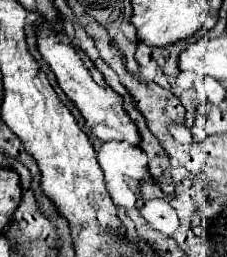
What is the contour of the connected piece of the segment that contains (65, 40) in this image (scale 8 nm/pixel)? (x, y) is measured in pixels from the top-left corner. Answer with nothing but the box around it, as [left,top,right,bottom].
[37,24,141,146]

